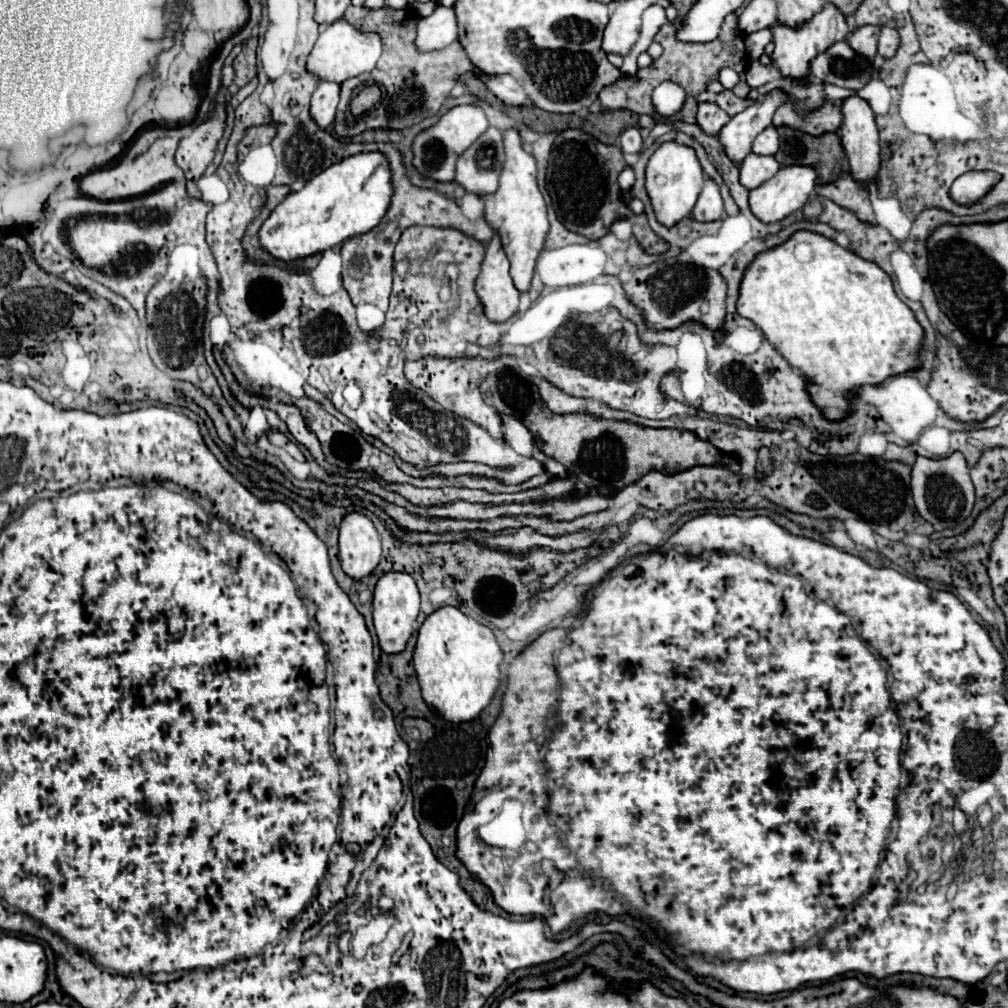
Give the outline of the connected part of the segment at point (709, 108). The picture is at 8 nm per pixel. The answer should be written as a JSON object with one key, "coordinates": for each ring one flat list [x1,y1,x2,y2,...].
{"coordinates":[[698,103,696,121,708,135,718,135,720,129,730,121,730,117,716,103]]}

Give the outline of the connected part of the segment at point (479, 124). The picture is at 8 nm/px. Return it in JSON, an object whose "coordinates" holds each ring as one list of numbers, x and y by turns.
{"coordinates":[[478,105,452,107,448,113,444,113,440,117,440,121,434,127,422,131,414,139,414,165,430,179,452,181,456,157,464,149,468,149,468,145,472,145,472,141,476,141,476,137,480,137,480,133,484,133,484,129,488,129,488,119,486,119,482,107,478,107]]}

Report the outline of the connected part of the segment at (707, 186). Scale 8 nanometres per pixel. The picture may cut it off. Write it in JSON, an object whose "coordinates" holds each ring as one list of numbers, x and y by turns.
{"coordinates":[[706,177,702,193,694,205,692,217,696,221,716,221,724,215,724,203,720,197,720,187,716,185,714,179]]}

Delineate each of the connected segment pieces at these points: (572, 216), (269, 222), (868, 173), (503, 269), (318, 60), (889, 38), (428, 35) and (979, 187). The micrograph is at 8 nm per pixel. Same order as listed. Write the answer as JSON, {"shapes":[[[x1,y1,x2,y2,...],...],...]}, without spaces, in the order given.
{"shapes":[[[574,129,560,133,550,153,546,189,564,227,588,239,600,239,608,233,616,217,628,217,630,209,622,201,622,189,618,185,618,175,624,167,626,161,618,147,604,145,596,139,576,139]],[[382,151,350,155,312,177,304,189,290,193,264,221,260,229,260,243,266,251,270,251,270,255,284,261,326,251,344,243,348,237,356,237,378,227,392,205,392,195,392,171]],[[850,95,848,99,844,99,842,103,842,125,838,129,840,139,844,141,844,151,848,153,848,165,850,165,850,173,856,181,860,183,868,183,870,179,876,177,878,169,880,169,880,145,878,145,878,129,876,129,876,121,872,115,872,109,868,105,866,99,858,97,858,95]],[[498,235,486,247,482,271,476,279,476,293,482,299,486,317,492,321,506,321,518,311,520,291,510,277,510,263]],[[338,19,330,25,322,25,320,37,308,55,308,71,316,73,322,81,342,83,364,71,372,71,382,53,382,37,372,31,362,31,346,19]],[[882,27,878,37,878,55,884,59,890,59,898,49,898,33,892,27]],[[438,7,430,17,422,17,418,21,416,45,420,51,444,49,456,39,458,39,456,15,448,7]],[[970,171,964,173,962,177,958,177,950,189,952,199,962,203,962,205,970,205,976,199,980,199,1000,177,992,171]]]}

